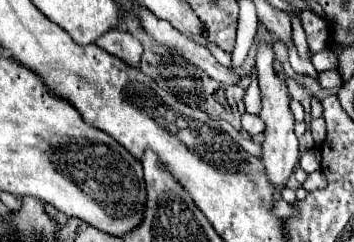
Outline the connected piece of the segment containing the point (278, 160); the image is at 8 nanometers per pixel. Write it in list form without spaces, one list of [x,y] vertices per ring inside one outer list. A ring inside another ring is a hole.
[[[259,33],[257,39],[255,39],[255,47],[257,47],[257,53],[255,53],[255,67],[257,67],[257,83],[259,83],[259,91],[261,91],[261,111],[257,113],[257,117],[265,123],[265,141],[261,143],[261,163],[263,163],[263,169],[265,169],[265,175],[267,175],[267,181],[269,185],[273,187],[273,205],[271,205],[271,213],[275,217],[290,217],[299,214],[299,211],[289,205],[283,197],[281,197],[281,191],[287,187],[287,181],[291,177],[291,173],[295,171],[295,165],[299,161],[299,141],[293,133],[293,125],[295,125],[295,119],[293,119],[293,113],[291,113],[291,97],[289,97],[289,91],[287,91],[287,85],[285,85],[285,79],[277,75],[275,67],[273,67],[273,61],[275,61],[275,51],[273,51],[273,43],[269,39],[265,39],[267,33]]]

